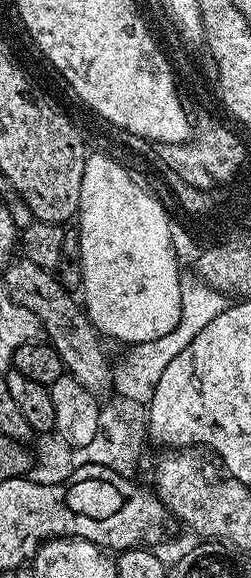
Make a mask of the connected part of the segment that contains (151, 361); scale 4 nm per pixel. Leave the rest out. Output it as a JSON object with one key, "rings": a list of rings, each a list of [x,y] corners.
{"rings":[[[184,271],[179,281],[183,301],[177,326],[173,326],[173,330],[169,330],[165,338],[130,345],[126,349],[127,357],[112,367],[112,387],[120,399],[148,405],[152,400],[153,390],[156,389],[156,382],[160,380],[169,362],[173,362],[173,358],[177,358],[177,354],[181,354],[181,350],[185,350],[185,346],[189,346],[189,342],[193,342],[193,338],[197,338],[197,334],[201,334],[201,330],[205,330],[205,326],[209,326],[209,322],[213,322],[213,318],[217,318],[217,314],[221,314],[229,306],[228,297],[203,281],[194,271]]]}

